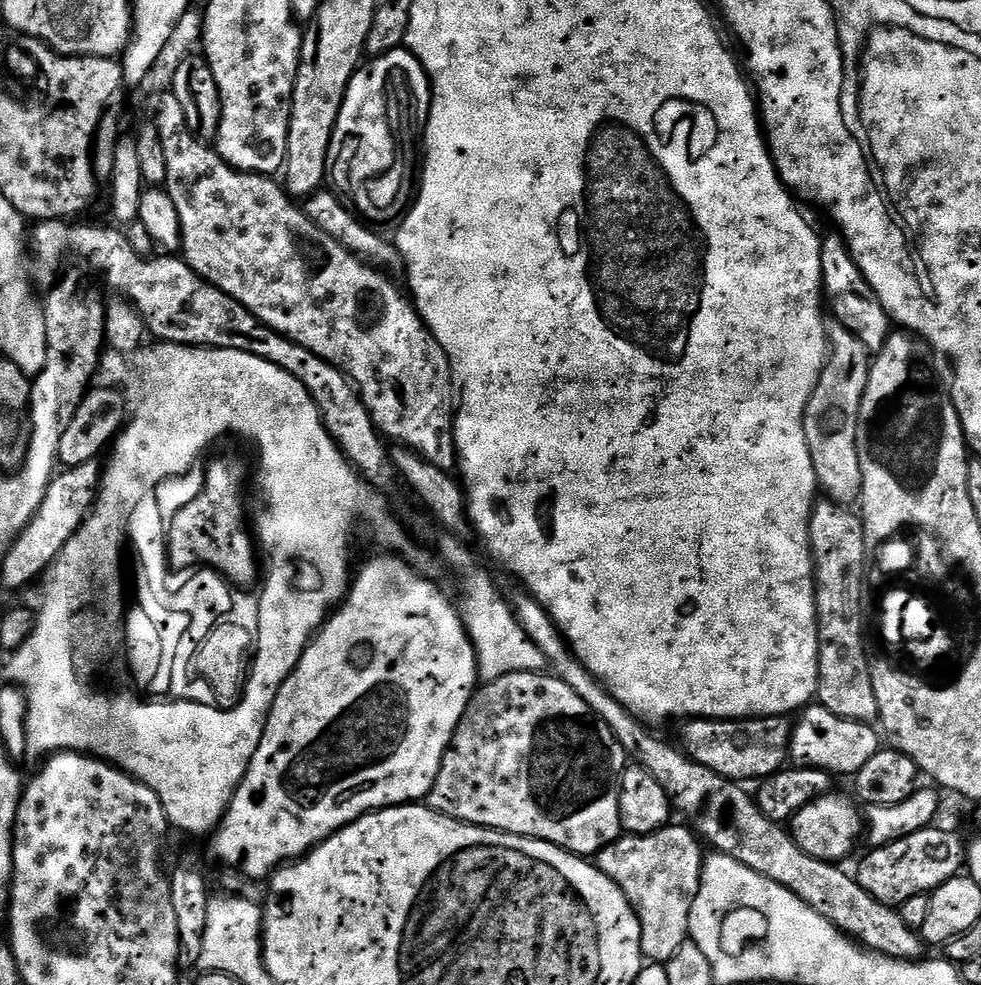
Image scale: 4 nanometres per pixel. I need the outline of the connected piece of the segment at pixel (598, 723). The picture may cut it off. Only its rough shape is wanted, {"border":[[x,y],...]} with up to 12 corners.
{"border":[[566,682],[481,683],[427,807],[595,857],[618,738]]}

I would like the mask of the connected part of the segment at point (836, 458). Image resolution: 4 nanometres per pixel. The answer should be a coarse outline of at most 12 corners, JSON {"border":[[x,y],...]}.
{"border":[[842,322],[804,411],[823,495],[862,490],[858,414],[870,352]]}

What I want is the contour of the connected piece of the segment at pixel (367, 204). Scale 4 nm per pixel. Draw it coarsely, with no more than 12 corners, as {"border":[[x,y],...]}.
{"border":[[407,50],[348,83],[327,179],[365,224],[416,204],[431,104]]}

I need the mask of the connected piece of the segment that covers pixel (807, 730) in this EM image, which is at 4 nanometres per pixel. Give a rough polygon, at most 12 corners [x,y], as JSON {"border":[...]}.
{"border":[[805,707],[793,765],[852,778],[881,751],[872,724]]}

